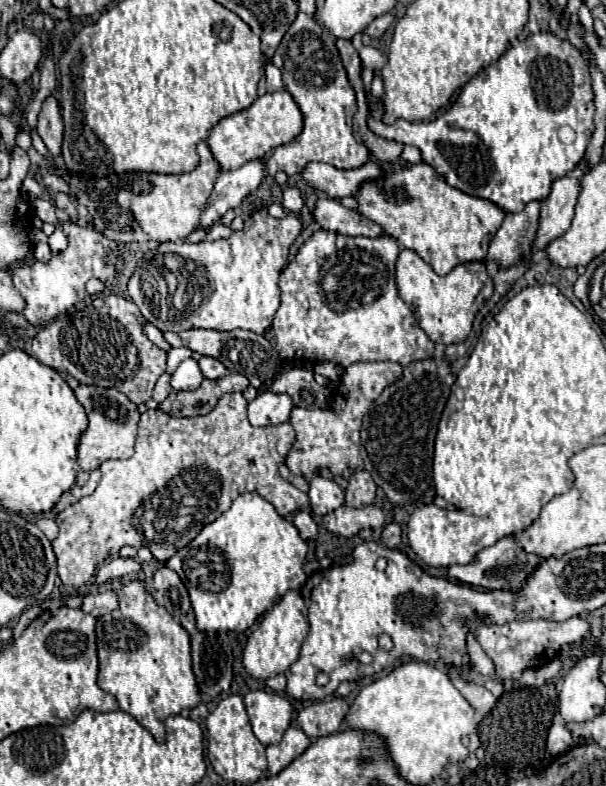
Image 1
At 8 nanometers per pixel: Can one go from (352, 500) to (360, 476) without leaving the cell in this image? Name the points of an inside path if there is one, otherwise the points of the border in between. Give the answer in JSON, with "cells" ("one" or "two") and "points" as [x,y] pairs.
{"cells":"one","points":[[355,502]]}

